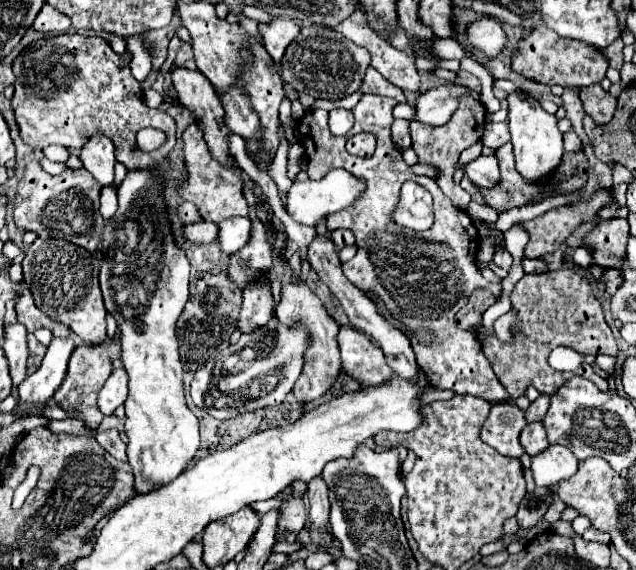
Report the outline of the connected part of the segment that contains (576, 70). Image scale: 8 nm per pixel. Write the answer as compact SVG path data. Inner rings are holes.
M539 23L531 33L517 43L517 49L511 57L511 69L521 73L527 79L533 79L543 85L561 85L561 87L587 87L599 83L605 77L609 63L599 49L579 43L577 39L559 39L545 23Z

